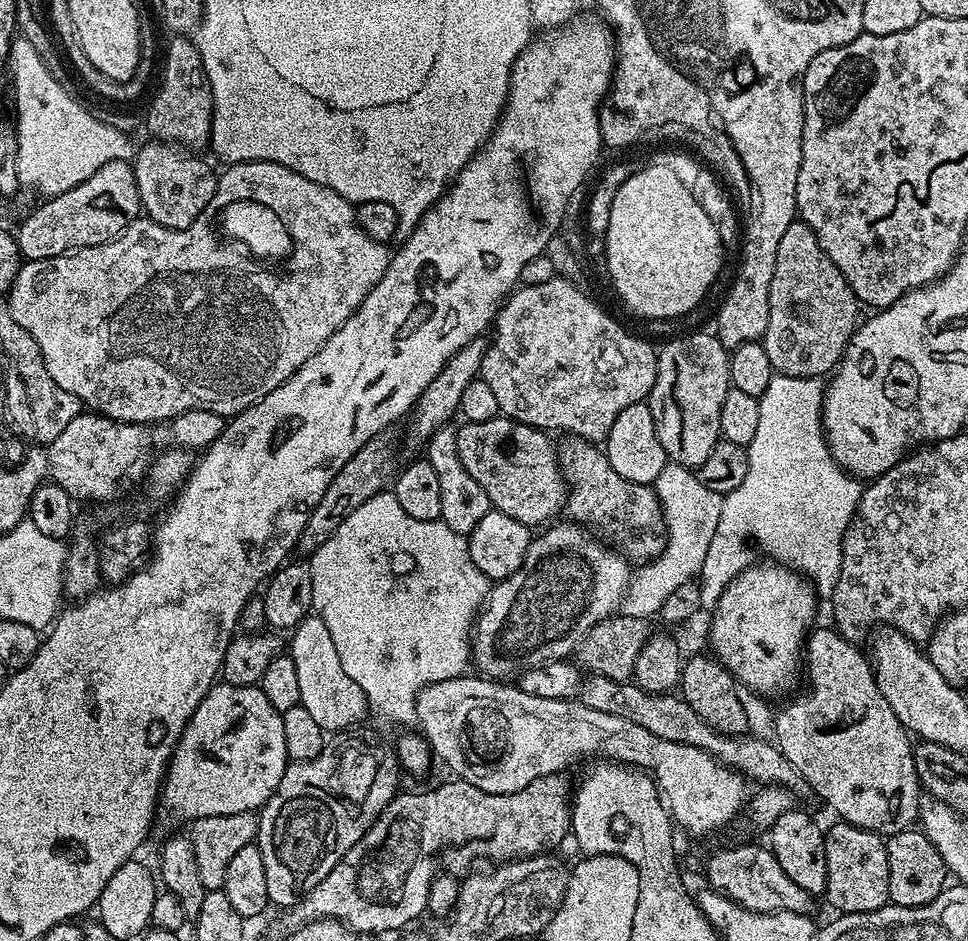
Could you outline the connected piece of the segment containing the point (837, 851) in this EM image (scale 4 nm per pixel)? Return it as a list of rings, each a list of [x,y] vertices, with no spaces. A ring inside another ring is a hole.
[[[835,822],[827,825],[826,842],[826,886],[823,895],[837,909],[837,913],[869,912],[889,903],[890,862],[885,837],[853,824]]]

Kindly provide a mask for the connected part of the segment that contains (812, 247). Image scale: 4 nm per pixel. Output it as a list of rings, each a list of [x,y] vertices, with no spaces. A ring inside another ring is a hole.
[[[799,218],[793,220],[790,226],[786,226],[778,245],[778,258],[774,258],[774,278],[770,278],[770,318],[762,337],[773,373],[794,378],[827,377],[844,357],[850,338],[858,327],[856,308],[858,301],[852,287],[846,278],[842,278],[838,266],[830,262],[818,238],[814,238],[814,230]]]

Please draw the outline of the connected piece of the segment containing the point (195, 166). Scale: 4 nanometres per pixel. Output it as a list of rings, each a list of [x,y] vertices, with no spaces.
[[[171,142],[152,143],[156,144],[144,144],[137,152],[135,149],[134,163],[132,164],[132,173],[138,186],[140,207],[143,215],[147,217],[147,219],[158,222],[167,228],[189,228],[198,218],[198,214],[202,214],[202,210],[206,210],[210,198],[214,198],[218,179],[217,173],[215,171],[212,173],[211,166],[208,165],[206,161],[199,160],[199,158],[196,157],[199,155],[193,154],[183,147]]]

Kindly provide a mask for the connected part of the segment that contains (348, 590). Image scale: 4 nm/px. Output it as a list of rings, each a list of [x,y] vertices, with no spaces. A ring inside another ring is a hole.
[[[395,491],[379,492],[377,496],[370,498],[370,502],[362,502],[362,506],[358,506],[358,510],[354,510],[354,514],[346,517],[342,526],[338,526],[338,530],[334,530],[334,534],[328,541],[311,554],[310,567],[314,582],[312,606],[315,615],[320,616],[322,622],[326,622],[330,630],[330,638],[334,638],[338,658],[342,661],[342,670],[346,670],[346,674],[350,674],[353,682],[358,682],[362,694],[366,694],[368,707],[373,717],[381,716],[382,719],[393,720],[396,724],[413,723],[416,720],[416,699],[427,684],[465,675],[467,668],[464,667],[469,667],[470,664],[472,626],[477,612],[488,598],[490,581],[486,578],[486,574],[482,574],[482,570],[478,570],[478,566],[474,566],[474,558],[470,558],[465,536],[450,530],[450,526],[446,526],[443,520],[410,518],[410,514],[406,514],[406,510],[398,506]]]

